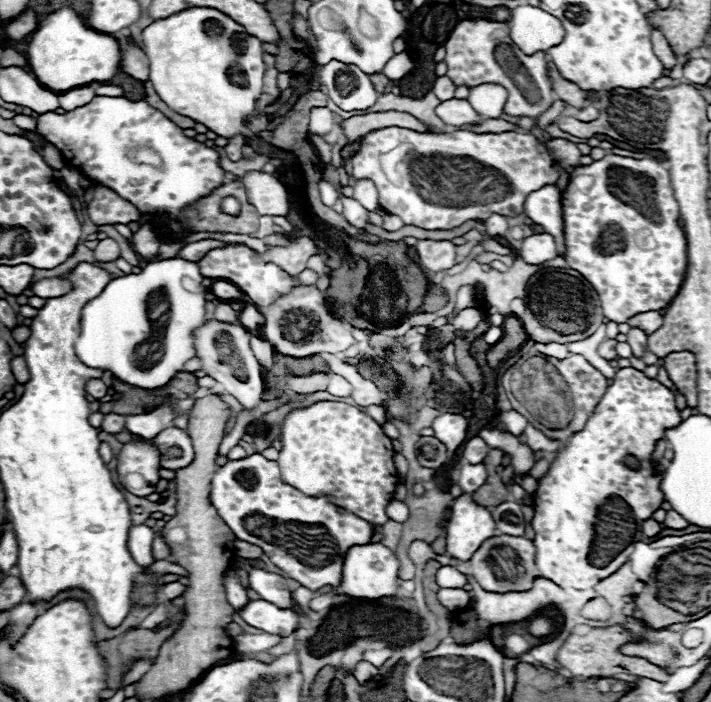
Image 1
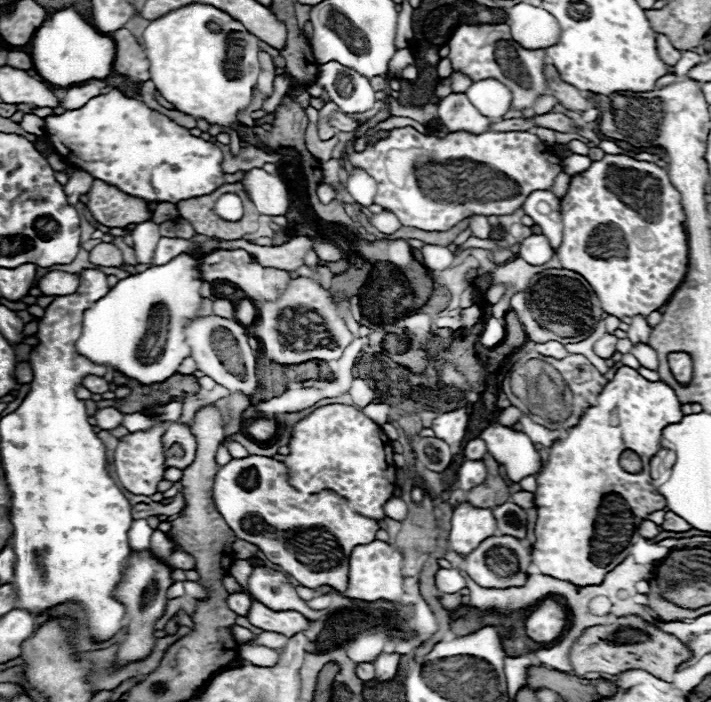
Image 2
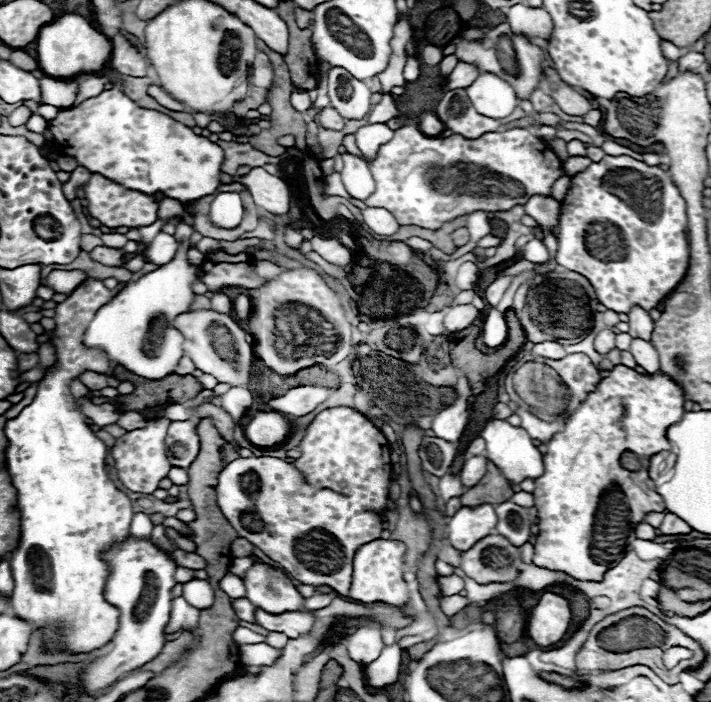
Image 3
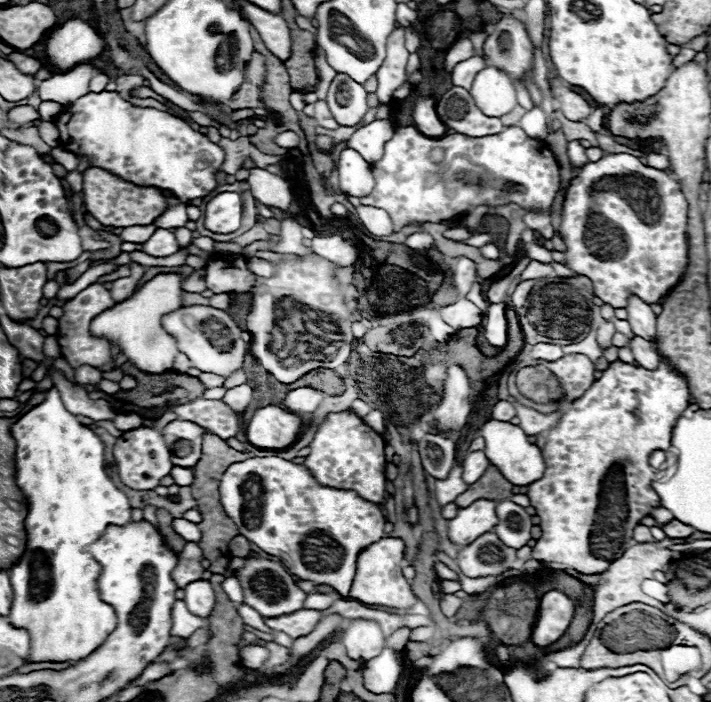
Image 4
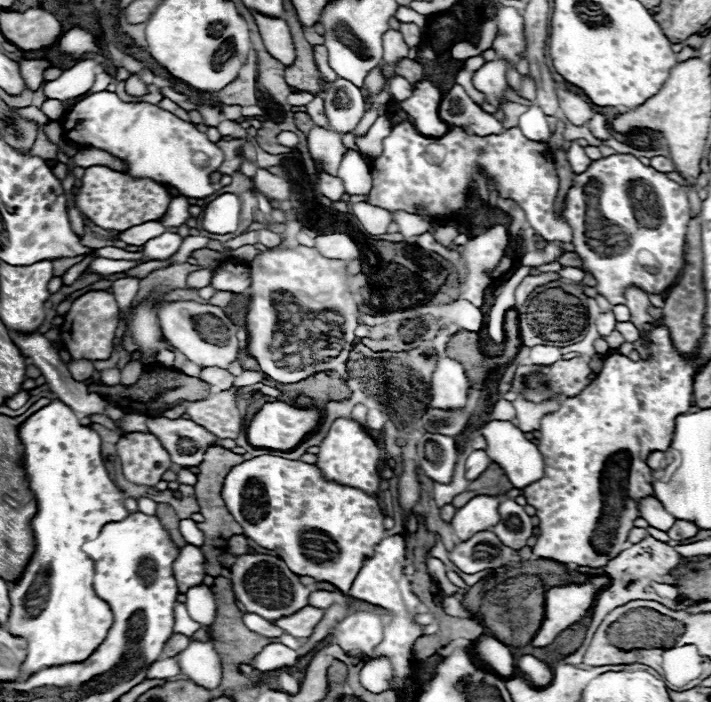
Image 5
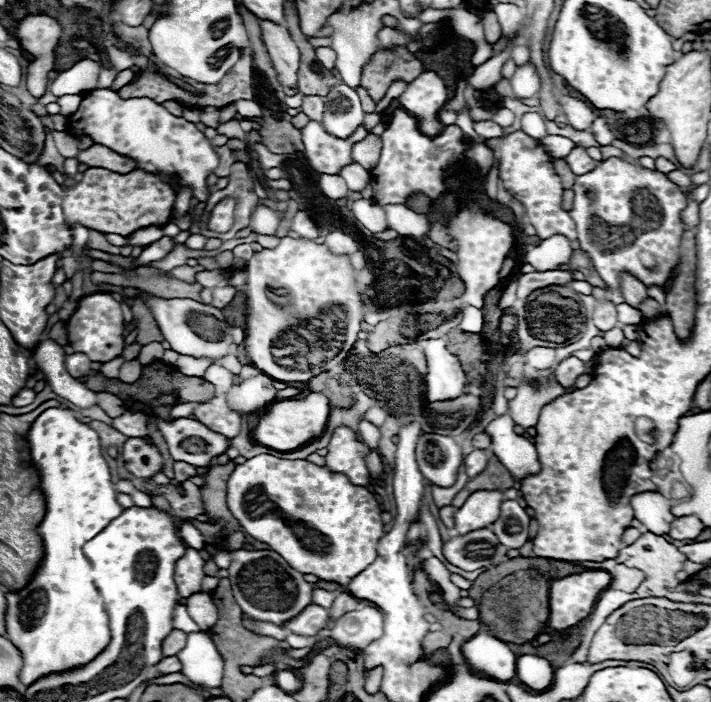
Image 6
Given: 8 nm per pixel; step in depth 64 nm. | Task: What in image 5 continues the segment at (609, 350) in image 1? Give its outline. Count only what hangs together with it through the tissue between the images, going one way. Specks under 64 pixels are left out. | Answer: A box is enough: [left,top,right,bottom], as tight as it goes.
[596,310,616,338]

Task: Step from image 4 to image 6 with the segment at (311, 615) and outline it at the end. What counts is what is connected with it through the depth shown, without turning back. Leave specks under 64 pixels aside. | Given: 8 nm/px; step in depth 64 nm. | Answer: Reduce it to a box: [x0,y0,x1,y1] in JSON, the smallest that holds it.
[286,604,330,636]

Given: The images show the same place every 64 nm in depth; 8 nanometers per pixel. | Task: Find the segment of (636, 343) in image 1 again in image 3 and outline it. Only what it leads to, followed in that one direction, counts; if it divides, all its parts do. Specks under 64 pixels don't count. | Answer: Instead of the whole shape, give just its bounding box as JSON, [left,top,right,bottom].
[628,306,654,340]

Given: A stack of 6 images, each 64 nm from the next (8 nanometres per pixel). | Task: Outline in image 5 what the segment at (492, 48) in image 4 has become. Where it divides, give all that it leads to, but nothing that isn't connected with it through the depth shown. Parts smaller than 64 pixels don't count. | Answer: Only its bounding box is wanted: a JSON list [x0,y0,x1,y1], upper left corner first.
[492,6,526,66]

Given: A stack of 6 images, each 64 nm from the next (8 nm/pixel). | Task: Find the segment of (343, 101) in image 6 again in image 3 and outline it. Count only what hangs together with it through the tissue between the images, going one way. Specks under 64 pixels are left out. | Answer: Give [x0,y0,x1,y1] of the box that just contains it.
[328,68,372,120]

